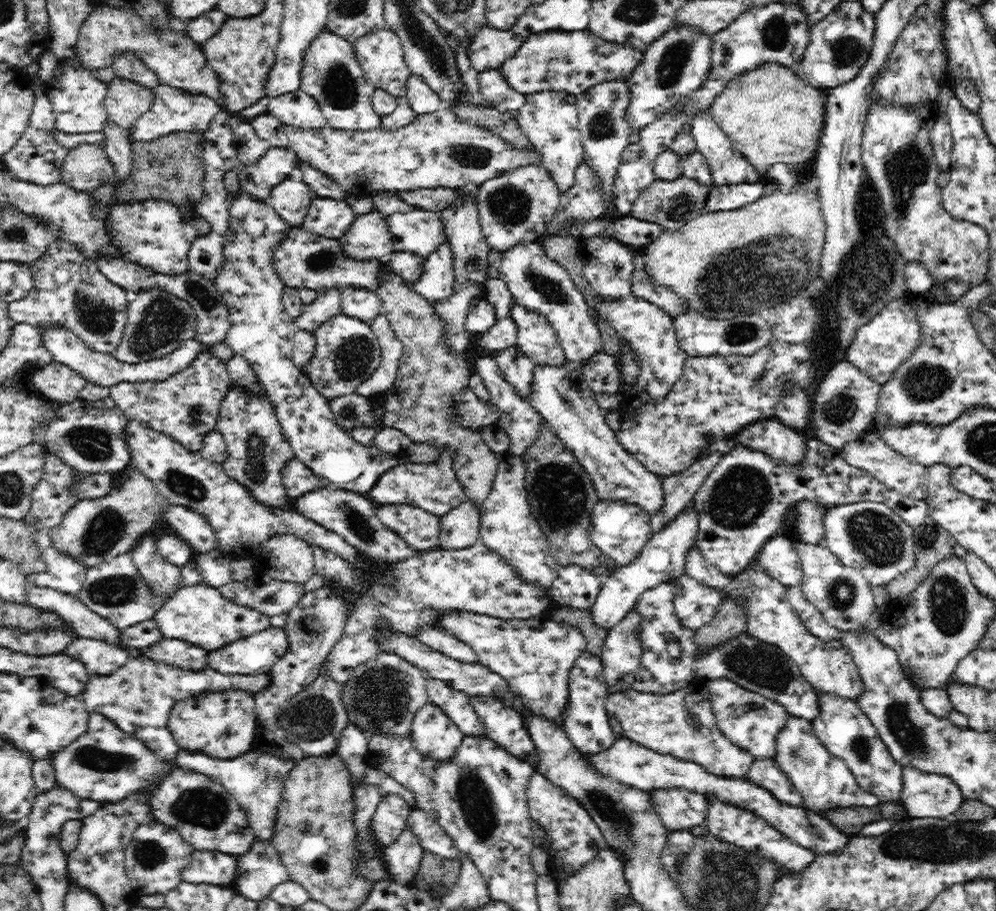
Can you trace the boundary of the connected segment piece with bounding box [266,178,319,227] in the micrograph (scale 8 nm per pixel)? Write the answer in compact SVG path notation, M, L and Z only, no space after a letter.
M288 178L274 186L266 202L288 225L300 227L311 202L318 197L304 181L296 182Z

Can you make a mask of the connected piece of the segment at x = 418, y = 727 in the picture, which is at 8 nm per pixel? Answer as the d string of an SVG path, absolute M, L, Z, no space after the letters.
M432 702L417 710L409 735L414 748L436 764L449 761L466 736L450 717Z

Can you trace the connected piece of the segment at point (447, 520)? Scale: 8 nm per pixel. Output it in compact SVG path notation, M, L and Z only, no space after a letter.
M466 500L440 517L439 546L444 550L460 550L479 542L480 507Z

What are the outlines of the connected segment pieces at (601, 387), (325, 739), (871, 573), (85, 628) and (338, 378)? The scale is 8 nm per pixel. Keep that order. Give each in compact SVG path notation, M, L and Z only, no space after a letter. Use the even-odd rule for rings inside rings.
M602 351L586 364L583 376L589 388L596 394L616 394L622 396L622 381L616 359Z
M320 673L312 684L300 690L289 700L288 712L286 709L278 718L278 725L290 741L294 741L304 754L310 756L330 756L337 749L337 740L340 733L348 724L347 710L342 702L342 684L332 677ZM298 708L298 716L296 716Z
M854 502L827 508L823 523L825 526L825 546L846 566L861 571L862 576L874 586L886 586L898 575L909 571L917 559L915 554L914 529L902 520L890 507L878 502Z
M30 585L27 597L28 604L42 610L53 610L56 614L60 614L65 622L72 622L73 632L77 634L77 638L92 638L124 647L124 649L133 649L119 642L120 630L116 626L88 609L75 596L53 588Z
M346 314L332 316L314 332L316 354L302 373L308 376L314 389L321 392L330 402L342 396L356 393L356 388L367 380L381 364L381 347L369 323Z

